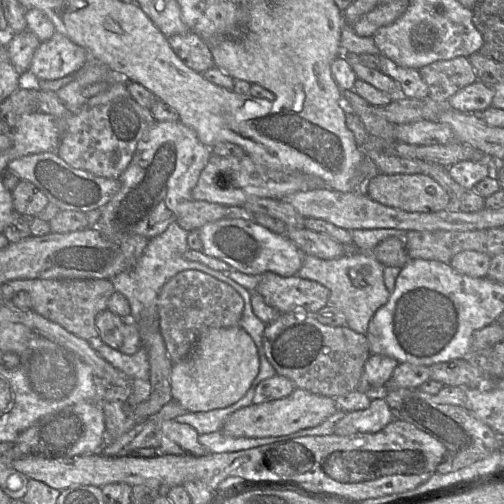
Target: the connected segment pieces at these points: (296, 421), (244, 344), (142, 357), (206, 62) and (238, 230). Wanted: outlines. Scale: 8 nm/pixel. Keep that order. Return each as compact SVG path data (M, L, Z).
M295 388L288 396L251 404L232 413L224 422L221 431L231 437L264 438L283 436L302 429L311 428L322 423L338 410L335 398L311 393Z
M239 326L212 328L202 334L189 354L174 363L170 374L172 399L188 412L207 412L240 400L259 372L256 345Z
M99 337L87 340L90 347L94 349L106 361L115 368L123 371L132 380L143 379L150 381L150 363L147 350L142 346L135 354L123 354L115 350Z
M189 31L167 38L178 57L194 71L202 74L215 66L209 45L195 32Z
M223 218L205 224L198 231L202 241L202 253L247 275L260 276L269 271L282 277L290 277L298 272L304 257L308 256L286 236L275 234L254 221Z

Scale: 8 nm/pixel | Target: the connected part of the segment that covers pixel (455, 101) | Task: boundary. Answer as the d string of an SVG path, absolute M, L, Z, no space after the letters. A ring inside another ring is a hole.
M478 79L459 90L447 104L451 109L460 112L481 115L492 105L494 95L494 86Z

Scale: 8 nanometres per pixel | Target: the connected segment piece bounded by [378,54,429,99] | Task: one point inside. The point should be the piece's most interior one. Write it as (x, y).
(411, 84)

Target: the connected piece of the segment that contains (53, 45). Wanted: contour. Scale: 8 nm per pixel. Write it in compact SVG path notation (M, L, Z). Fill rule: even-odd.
M56 31L49 40L39 44L30 65L30 71L38 80L57 80L77 72L88 57L90 56L83 47Z

